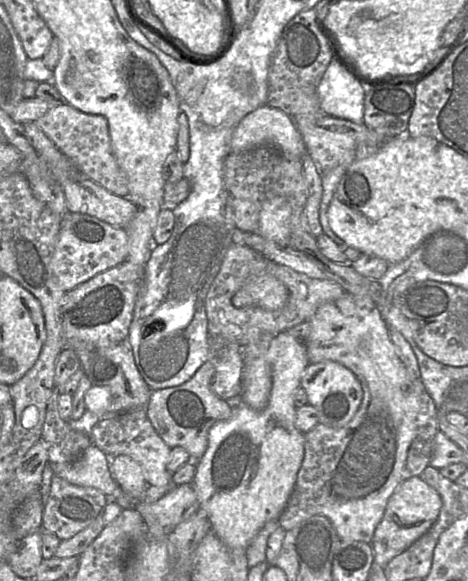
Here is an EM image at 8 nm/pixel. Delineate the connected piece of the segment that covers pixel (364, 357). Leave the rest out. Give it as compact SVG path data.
M346 293L341 298L327 302L320 306L309 322L311 324L311 331L307 339L303 341L306 346L309 362L312 364L325 360L331 360L350 369L361 383L363 389L363 399L358 411L345 426L333 428L325 424L318 423L314 428L304 434L304 458L302 465L298 471L293 491L284 510L278 518L278 523L280 527L282 527L285 531L288 531L314 515L322 515L331 521L341 540L356 540L370 543L372 541L375 529L383 517L386 505L391 495L404 480L413 476L419 476L430 463L433 454L434 438L438 431L437 408L433 399L427 393L422 380L412 377L399 358L398 353L390 339L389 327L382 317L380 309L371 299L371 297Z

